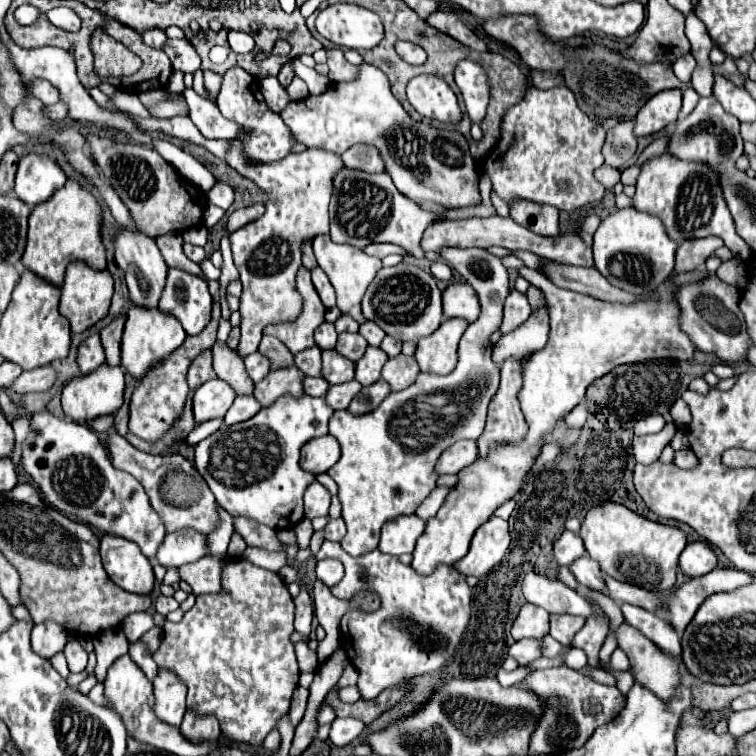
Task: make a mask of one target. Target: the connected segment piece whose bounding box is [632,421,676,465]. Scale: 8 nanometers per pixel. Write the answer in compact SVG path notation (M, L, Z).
M670 421L670 423L666 423L666 427L664 427L660 433L644 435L644 437L634 437L632 449L634 449L636 461L642 463L642 465L654 463L654 461L660 457L662 449L672 441L674 433L676 433L676 427L674 427L674 423Z

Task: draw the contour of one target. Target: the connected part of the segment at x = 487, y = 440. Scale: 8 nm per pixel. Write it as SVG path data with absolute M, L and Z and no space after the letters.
M510 359L502 365L500 389L490 403L486 429L478 439L478 449L482 455L486 455L486 451L498 443L518 443L518 439L526 435L526 421L522 419L516 399L522 385L520 375L522 367L518 361Z

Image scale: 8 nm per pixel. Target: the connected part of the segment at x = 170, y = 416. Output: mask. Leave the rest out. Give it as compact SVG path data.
M214 303L210 325L206 325L202 329L202 333L198 333L198 335L187 336L178 349L174 349L162 363L154 365L138 381L138 387L134 389L132 403L130 403L130 431L134 435L138 435L144 441L158 441L168 431L168 427L172 427L172 423L178 419L178 415L182 413L182 407L186 403L186 397L188 397L188 383L186 383L188 365L191 365L198 353L202 353L204 349L212 349L212 345L216 341L216 329L218 329L216 325L221 317L220 303Z

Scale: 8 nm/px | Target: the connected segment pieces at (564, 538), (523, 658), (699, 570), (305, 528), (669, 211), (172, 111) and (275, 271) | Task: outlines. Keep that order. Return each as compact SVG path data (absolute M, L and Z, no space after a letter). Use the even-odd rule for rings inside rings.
M564 531L556 543L554 543L554 549L552 549L552 555L558 559L560 565L572 565L576 559L584 557L586 555L586 549L584 549L584 543L582 539L572 533L572 531Z
M524 639L524 641L516 641L510 651L508 651L520 665L528 665L536 659L542 657L542 643L540 639Z
M696 541L696 543L690 543L682 551L678 567L690 579L700 577L700 575L710 573L716 567L716 555L704 541Z
M304 517L302 523L298 523L298 527L294 527L296 535L298 535L298 543L300 543L300 549L306 549L308 543L310 543L310 537L312 537L312 523Z
M666 153L650 159L642 165L642 173L636 183L636 195L632 197L632 207L662 219L668 237L676 243L718 235L724 239L726 247L736 259L746 261L752 255L752 249L734 231L732 215L722 199L722 189L718 187L718 175L700 163L682 163L680 159L674 159Z
M178 99L178 101L162 101L162 103L156 103L156 105L146 105L148 113L152 117L158 117L158 119L168 119L168 117L176 117L176 115L188 115L188 107L186 107L186 101L184 99Z
M236 139L228 141L226 163L240 175L252 179L258 187L268 191L270 201L266 213L242 229L230 233L234 263L238 265L244 291L240 295L242 337L238 349L242 357L258 351L262 329L274 323L294 321L302 311L302 297L296 289L296 271L302 267L302 245L316 235L328 233L328 201L332 195L332 181L340 169L342 159L336 153L324 149L304 149L302 153L290 153L280 161L252 163L244 157L244 145Z

